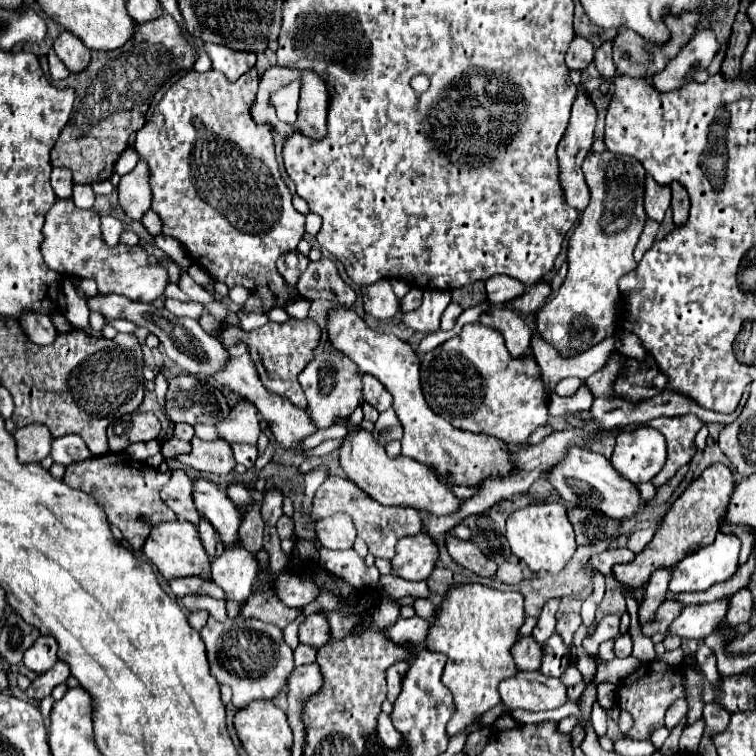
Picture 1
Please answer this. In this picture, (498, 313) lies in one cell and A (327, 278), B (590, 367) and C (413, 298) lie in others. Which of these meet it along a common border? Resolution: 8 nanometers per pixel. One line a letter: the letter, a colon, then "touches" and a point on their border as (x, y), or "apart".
A: apart
B: touches (530, 339)
C: apart

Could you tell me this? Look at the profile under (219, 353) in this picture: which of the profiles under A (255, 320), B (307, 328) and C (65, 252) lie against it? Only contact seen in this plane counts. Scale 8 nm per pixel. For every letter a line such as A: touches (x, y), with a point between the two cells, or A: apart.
A: apart
B: touches (222, 342)
C: touches (127, 298)

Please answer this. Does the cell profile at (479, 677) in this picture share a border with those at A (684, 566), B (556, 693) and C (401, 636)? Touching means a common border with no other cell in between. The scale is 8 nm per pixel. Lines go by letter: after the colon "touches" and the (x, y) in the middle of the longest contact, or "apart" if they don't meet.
A: apart
B: touches (500, 681)
C: touches (426, 633)

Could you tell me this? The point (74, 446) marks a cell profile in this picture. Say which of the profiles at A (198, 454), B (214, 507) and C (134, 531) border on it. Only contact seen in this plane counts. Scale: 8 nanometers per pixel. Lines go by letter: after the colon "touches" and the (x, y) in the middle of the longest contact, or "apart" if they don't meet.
A: apart
B: apart
C: touches (79, 460)

